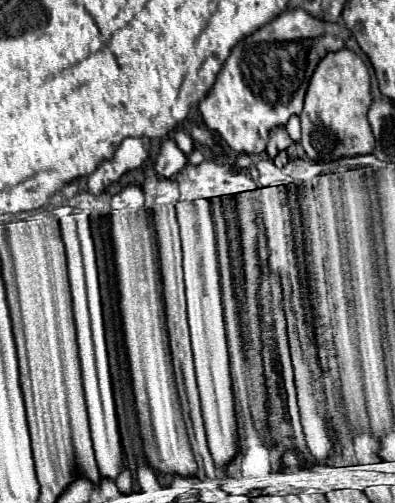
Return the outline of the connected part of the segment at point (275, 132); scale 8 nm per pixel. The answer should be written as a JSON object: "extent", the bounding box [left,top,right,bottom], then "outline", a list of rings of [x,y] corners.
{"extent":[266,126,290,158],"outline":[[[278,126],[278,128],[272,128],[270,130],[270,140],[268,140],[268,146],[266,146],[266,154],[270,158],[274,158],[280,150],[286,150],[290,146],[290,136],[286,132],[284,126]]]}

